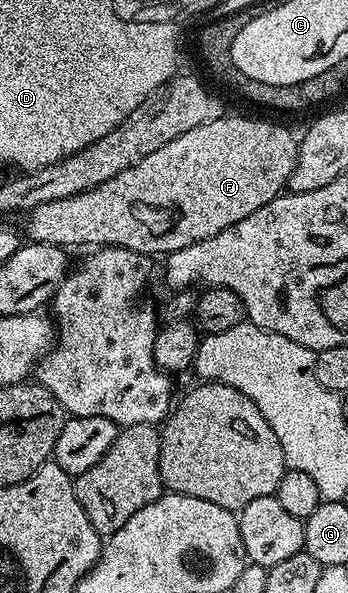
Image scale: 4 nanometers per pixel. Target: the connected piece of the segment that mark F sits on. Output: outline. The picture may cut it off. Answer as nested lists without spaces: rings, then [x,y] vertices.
[[[236,114],[215,118],[182,132],[170,144],[162,144],[158,152],[138,160],[126,172],[118,172],[110,180],[90,188],[78,196],[66,196],[66,200],[50,200],[50,204],[38,204],[38,208],[23,215],[24,230],[28,242],[45,242],[51,246],[73,248],[85,242],[88,248],[121,246],[139,254],[167,256],[178,248],[190,248],[198,240],[206,240],[238,220],[246,220],[250,212],[258,212],[262,204],[270,204],[285,193],[290,172],[298,156],[298,138],[284,126],[267,122],[264,118],[243,118]]]

